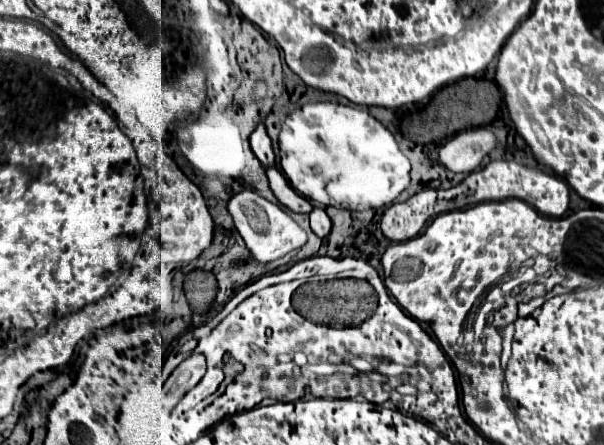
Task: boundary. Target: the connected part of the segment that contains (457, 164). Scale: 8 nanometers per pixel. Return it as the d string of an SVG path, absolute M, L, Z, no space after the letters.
M487 129L461 131L439 149L439 161L453 173L475 171L495 147L495 135Z

